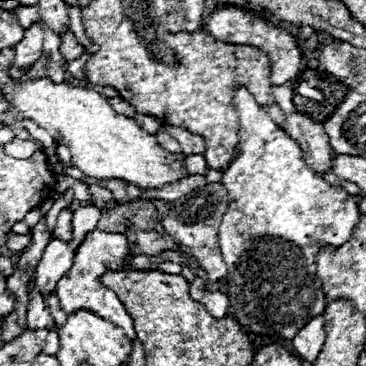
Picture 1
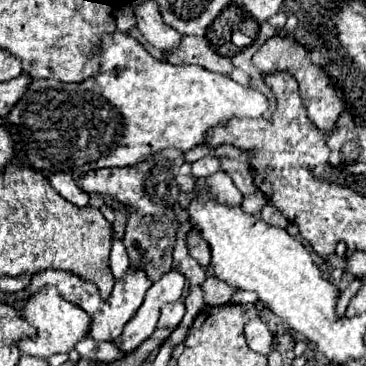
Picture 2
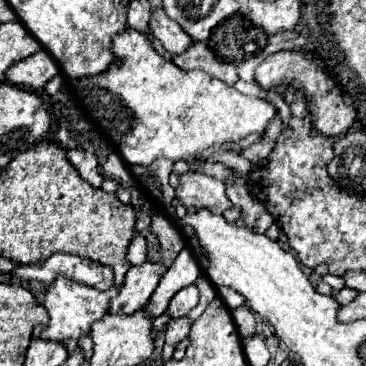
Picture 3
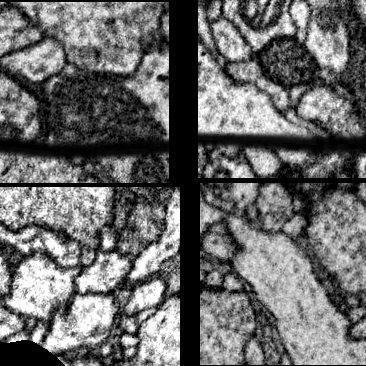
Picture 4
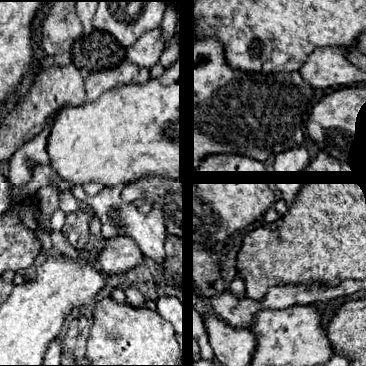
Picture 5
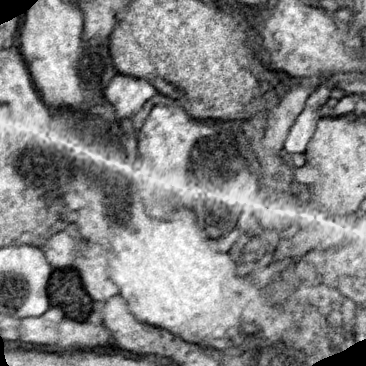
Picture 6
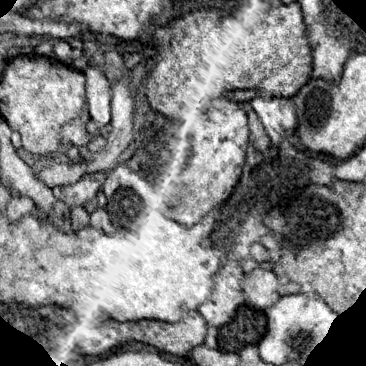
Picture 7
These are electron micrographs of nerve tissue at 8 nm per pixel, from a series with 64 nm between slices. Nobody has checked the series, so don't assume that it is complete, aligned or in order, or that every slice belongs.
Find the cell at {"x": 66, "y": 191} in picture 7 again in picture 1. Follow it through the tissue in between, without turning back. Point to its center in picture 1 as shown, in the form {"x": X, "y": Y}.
{"x": 121, "y": 190}

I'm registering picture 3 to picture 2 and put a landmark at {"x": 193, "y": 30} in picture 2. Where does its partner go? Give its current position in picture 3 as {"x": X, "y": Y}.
{"x": 198, "y": 32}

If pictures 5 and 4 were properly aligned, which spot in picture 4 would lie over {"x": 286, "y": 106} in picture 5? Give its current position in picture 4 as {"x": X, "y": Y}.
{"x": 75, "y": 109}

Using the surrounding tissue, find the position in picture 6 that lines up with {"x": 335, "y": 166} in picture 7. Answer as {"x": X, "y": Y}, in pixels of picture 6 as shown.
{"x": 53, "y": 117}

